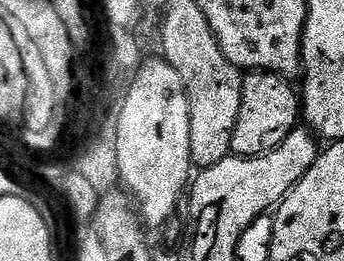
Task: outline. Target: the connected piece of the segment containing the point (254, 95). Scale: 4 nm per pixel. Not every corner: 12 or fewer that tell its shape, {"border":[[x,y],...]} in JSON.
{"border":[[247,72],[230,144],[262,157],[300,125],[300,93]]}

